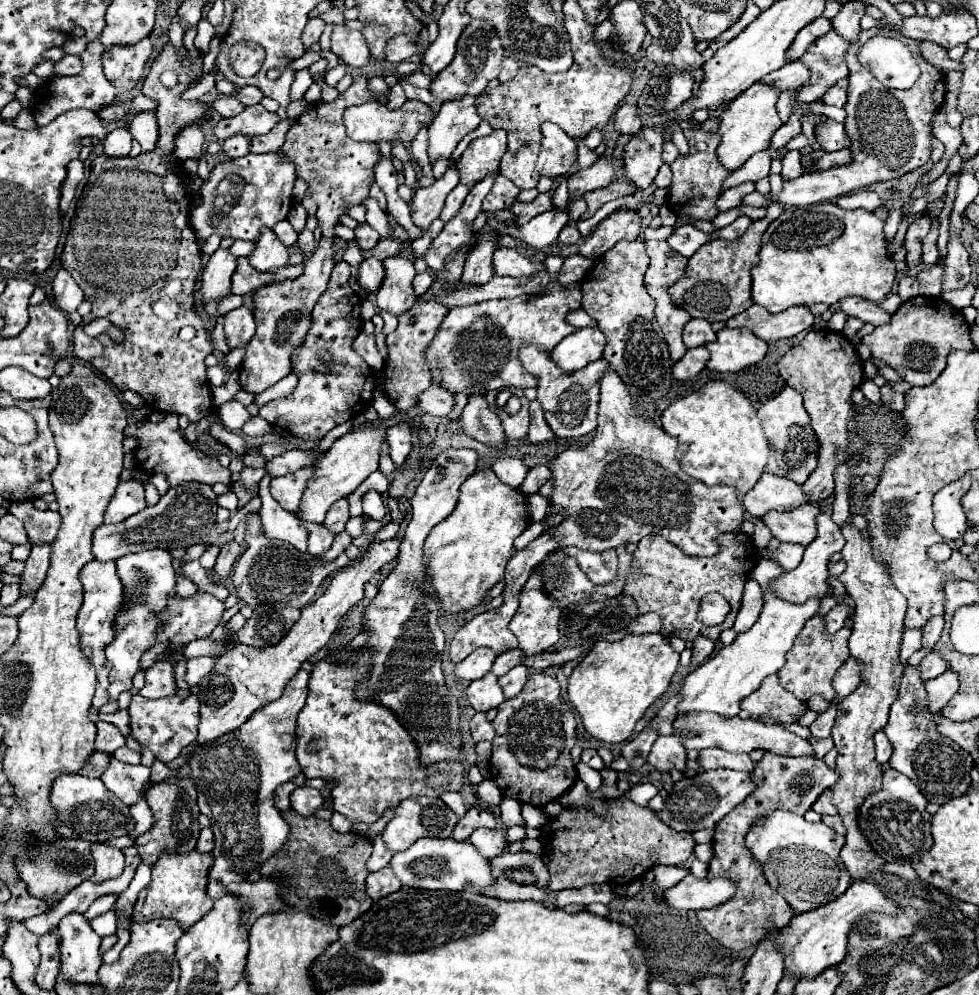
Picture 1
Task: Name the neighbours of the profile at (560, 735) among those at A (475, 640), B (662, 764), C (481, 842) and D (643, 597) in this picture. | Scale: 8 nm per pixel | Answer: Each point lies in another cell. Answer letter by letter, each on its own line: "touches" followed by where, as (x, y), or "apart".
A: apart
B: apart
C: apart
D: apart

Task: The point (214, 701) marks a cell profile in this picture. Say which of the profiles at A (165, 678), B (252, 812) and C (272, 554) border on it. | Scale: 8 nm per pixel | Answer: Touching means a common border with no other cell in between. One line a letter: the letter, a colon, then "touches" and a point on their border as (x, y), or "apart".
A: apart
B: touches (254, 711)
C: touches (341, 569)

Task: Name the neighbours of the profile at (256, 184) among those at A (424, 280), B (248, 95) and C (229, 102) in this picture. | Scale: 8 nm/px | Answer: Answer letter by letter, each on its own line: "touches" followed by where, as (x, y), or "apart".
A: apart
B: apart
C: apart

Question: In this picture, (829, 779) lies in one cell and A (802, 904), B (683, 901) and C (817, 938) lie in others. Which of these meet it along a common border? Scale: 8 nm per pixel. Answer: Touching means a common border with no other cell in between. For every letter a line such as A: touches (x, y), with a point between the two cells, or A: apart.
A: touches (759, 862)
B: touches (721, 902)
C: touches (784, 926)

